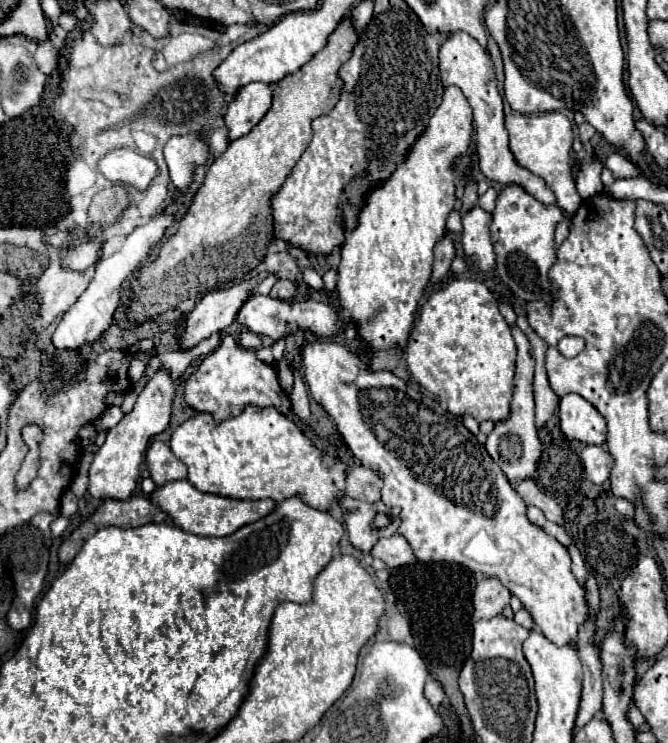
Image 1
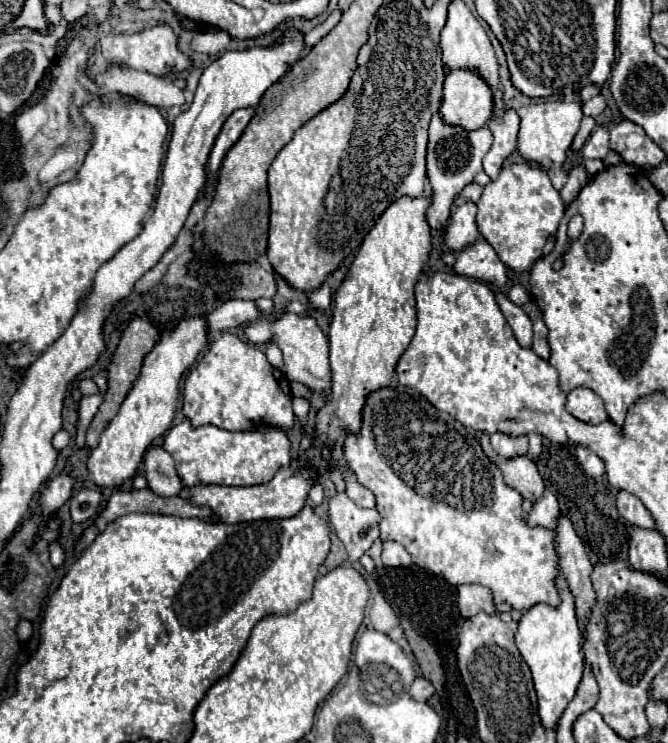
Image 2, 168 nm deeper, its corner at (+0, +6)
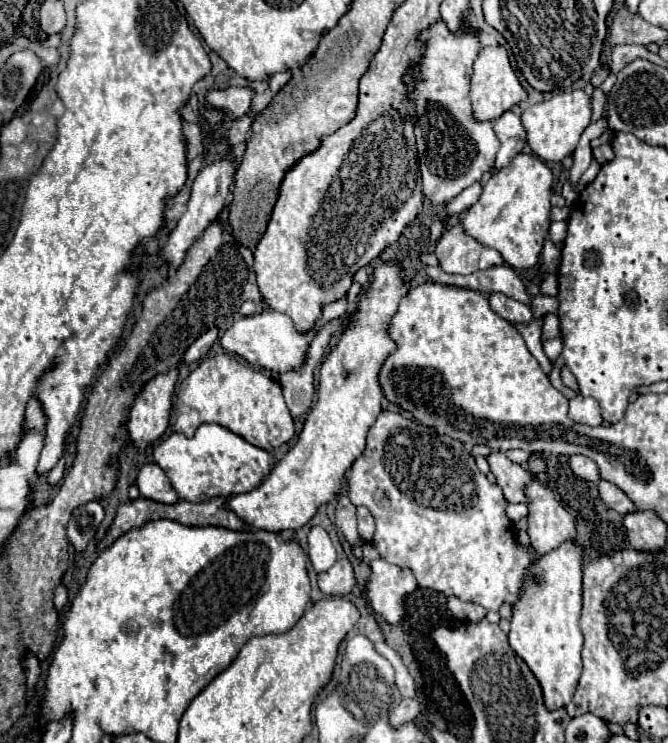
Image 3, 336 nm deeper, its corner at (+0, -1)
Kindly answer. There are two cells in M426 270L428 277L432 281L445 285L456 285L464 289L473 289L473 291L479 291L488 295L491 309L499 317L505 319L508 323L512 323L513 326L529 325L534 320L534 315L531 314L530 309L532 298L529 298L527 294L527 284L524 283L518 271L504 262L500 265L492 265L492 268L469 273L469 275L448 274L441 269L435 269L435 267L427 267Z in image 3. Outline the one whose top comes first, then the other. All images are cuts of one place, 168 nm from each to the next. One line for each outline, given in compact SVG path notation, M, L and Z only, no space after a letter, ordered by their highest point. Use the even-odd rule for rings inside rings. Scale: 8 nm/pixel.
M504 262L500 265L492 265L469 275L448 274L435 267L427 267L427 275L430 280L445 285L456 285L464 289L473 289L486 295L503 293L521 303L531 306L532 298L527 294L527 284L524 283L520 273Z
M493 293L488 295L488 299L491 309L499 317L508 321L508 323L512 323L513 326L529 325L534 320L530 306L512 299L512 297L507 297L503 293Z

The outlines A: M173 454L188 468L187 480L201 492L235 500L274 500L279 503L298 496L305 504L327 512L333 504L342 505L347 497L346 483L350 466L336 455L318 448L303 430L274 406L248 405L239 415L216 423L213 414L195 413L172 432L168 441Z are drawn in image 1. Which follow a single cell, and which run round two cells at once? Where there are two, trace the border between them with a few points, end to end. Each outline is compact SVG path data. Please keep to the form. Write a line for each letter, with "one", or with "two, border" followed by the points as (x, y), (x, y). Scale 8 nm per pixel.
A: one

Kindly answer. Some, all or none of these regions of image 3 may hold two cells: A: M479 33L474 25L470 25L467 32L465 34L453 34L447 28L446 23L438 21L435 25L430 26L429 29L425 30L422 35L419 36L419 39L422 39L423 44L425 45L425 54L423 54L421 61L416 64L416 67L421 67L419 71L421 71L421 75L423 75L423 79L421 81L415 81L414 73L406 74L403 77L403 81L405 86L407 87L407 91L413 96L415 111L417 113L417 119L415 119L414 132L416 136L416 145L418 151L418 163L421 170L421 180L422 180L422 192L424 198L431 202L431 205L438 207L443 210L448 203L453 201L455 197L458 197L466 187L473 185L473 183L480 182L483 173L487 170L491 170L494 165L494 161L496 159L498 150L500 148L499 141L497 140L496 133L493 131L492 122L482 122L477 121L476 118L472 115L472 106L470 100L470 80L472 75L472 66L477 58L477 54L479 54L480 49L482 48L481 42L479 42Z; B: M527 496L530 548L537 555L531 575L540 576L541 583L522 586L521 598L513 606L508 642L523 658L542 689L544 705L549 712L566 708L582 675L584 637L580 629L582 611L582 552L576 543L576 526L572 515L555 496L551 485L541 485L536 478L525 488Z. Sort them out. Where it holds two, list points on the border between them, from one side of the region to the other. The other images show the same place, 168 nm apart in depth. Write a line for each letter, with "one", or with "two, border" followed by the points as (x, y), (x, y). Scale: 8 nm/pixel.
A: one
B: two, border (575, 542), (566, 540), (556, 548), (537, 555)

